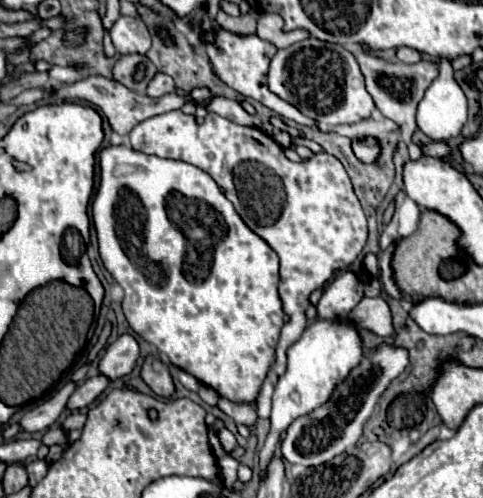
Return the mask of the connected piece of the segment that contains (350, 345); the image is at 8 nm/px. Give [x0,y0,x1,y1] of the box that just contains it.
[258,319,362,479]

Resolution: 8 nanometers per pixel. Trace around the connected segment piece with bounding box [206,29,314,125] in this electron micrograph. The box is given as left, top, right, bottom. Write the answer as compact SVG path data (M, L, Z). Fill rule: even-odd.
M220 29L218 35L216 35L216 43L206 43L206 53L214 65L214 71L216 75L232 89L240 91L242 95L246 97L252 97L256 101L260 101L262 105L266 105L268 109L276 111L278 115L282 117L288 117L288 119L294 119L296 123L302 123L302 125L314 125L308 117L304 117L294 105L282 101L280 97L276 97L268 85L266 85L266 73L268 73L268 63L272 59L272 55L276 53L276 47L264 39L260 39L258 35L234 35L226 29Z

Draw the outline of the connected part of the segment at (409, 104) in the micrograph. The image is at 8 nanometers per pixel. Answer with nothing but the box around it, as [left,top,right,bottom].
[356,51,438,145]

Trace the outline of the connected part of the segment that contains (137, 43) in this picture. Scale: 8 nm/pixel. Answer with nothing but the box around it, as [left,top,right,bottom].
[110,15,150,53]

